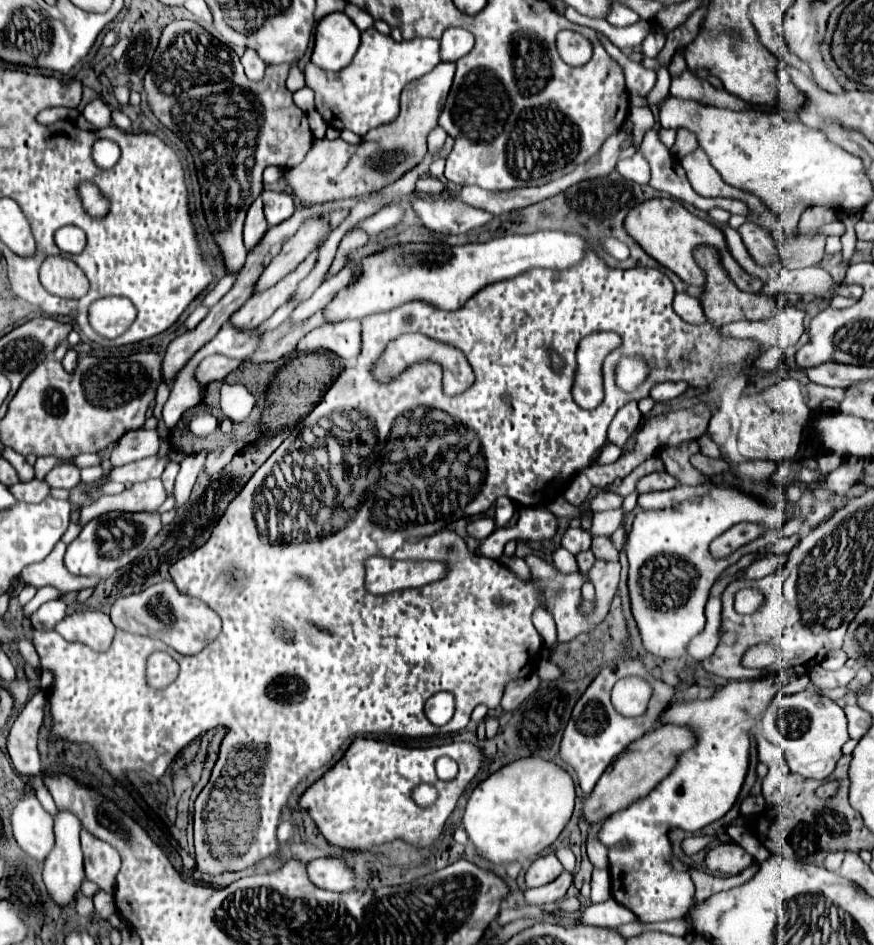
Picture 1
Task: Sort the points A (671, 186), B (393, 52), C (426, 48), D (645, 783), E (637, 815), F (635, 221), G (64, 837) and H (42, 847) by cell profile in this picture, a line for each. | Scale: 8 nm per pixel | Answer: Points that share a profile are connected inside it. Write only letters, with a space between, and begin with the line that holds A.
A
B C
D
E
F
G
H

